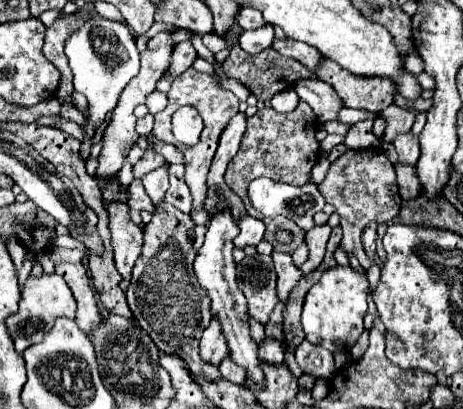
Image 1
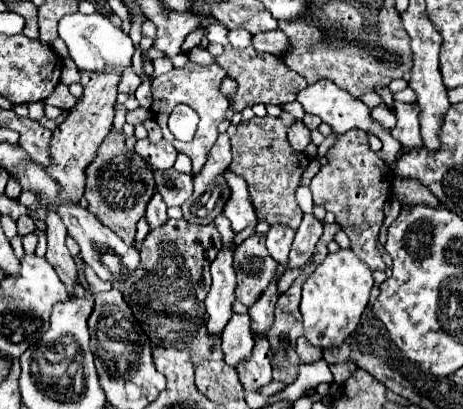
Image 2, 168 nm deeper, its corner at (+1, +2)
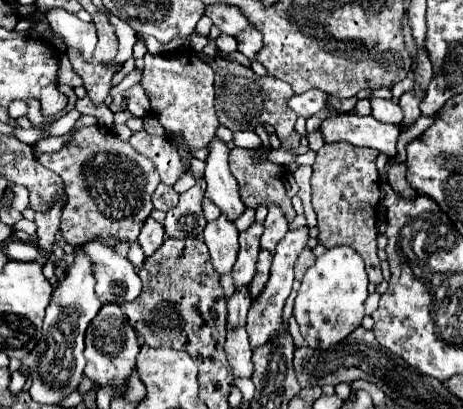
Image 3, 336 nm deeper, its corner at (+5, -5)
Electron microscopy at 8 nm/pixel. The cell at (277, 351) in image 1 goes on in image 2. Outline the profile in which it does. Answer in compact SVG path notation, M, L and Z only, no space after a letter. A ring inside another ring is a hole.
M277 266L277 276L275 280L269 284L269 288L261 294L261 298L249 308L249 316L253 320L253 326L251 326L251 332L253 332L253 338L257 336L267 336L267 330L269 330L269 324L273 324L273 310L275 310L275 302L279 298L277 294L277 278L283 274L283 266Z

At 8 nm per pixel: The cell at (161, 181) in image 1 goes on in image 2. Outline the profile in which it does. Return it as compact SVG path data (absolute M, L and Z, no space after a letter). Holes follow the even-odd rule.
M155 192L147 204L147 212L145 212L145 218L149 222L151 228L159 228L161 224L165 224L167 220L167 206L165 202L161 200L161 194Z

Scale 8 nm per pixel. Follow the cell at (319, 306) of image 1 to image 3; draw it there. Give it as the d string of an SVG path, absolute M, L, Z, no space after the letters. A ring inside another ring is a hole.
M337 245L317 257L307 269L295 299L293 315L301 327L301 335L311 349L329 349L353 333L365 317L367 273L361 255L349 245Z

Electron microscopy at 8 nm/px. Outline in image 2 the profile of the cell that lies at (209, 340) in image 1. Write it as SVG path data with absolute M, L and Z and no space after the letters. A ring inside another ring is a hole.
M221 248L211 264L213 284L205 298L205 308L209 314L207 332L209 336L219 336L233 316L235 302L235 270L233 270L233 248Z

